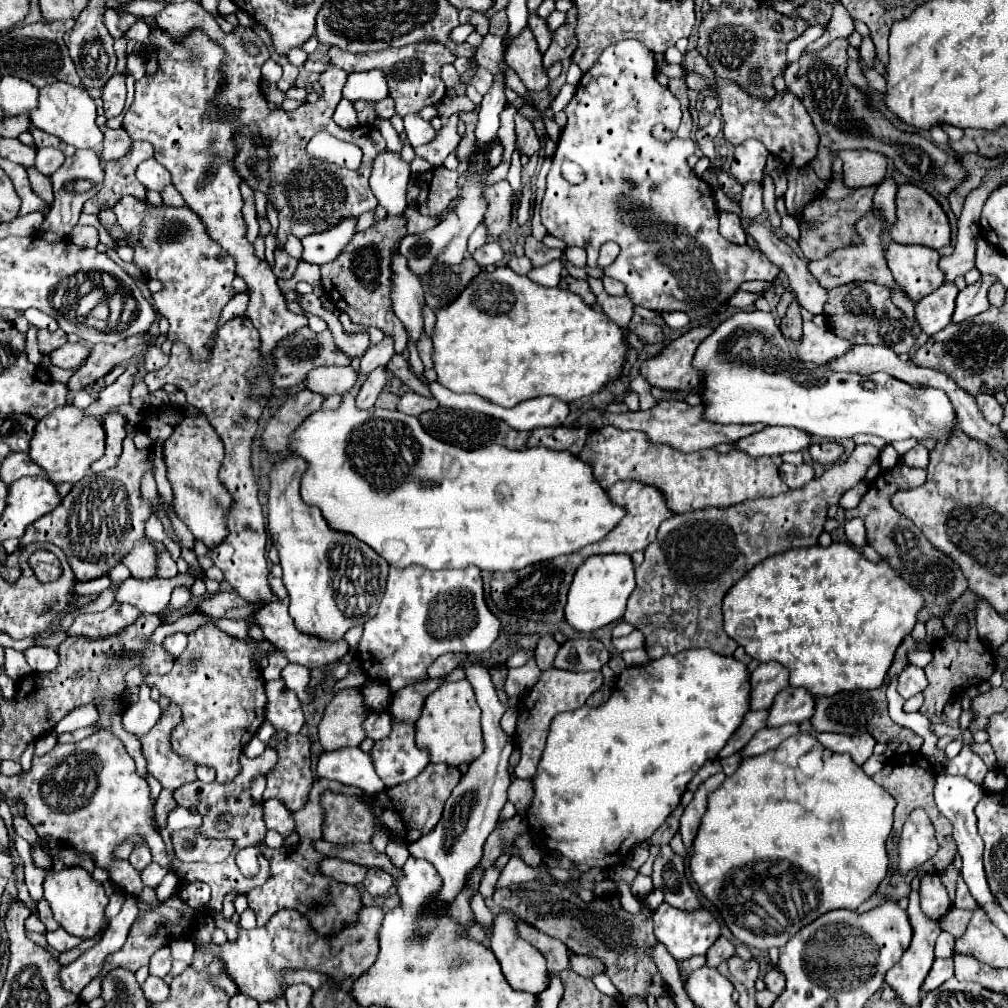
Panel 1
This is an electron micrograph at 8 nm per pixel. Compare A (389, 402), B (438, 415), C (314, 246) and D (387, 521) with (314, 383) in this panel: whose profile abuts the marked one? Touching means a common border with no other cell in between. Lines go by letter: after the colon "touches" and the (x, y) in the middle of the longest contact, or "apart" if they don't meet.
A: apart
B: apart
C: apart
D: touches (352, 385)

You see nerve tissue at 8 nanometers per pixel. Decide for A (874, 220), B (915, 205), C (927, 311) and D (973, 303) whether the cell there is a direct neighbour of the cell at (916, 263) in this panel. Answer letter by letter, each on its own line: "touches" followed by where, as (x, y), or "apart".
A: touches (891, 272)
B: touches (913, 244)
C: touches (929, 294)
D: apart

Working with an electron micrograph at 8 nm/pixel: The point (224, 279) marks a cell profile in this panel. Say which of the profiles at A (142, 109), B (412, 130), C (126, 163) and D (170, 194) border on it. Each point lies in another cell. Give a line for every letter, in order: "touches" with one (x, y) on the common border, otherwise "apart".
A: touches (213, 238)
B: apart
C: touches (132, 196)
D: touches (173, 206)

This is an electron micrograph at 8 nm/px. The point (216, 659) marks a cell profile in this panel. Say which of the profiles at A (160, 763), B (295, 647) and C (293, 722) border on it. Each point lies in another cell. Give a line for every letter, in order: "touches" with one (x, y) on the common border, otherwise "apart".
A: touches (173, 729)
B: touches (268, 644)
C: touches (266, 701)

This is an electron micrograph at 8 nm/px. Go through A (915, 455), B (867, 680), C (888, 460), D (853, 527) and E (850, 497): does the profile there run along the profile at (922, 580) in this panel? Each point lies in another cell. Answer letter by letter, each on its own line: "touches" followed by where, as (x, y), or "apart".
A: touches (911, 466)
B: touches (907, 585)
C: touches (890, 468)
D: touches (863, 525)
E: touches (859, 500)

